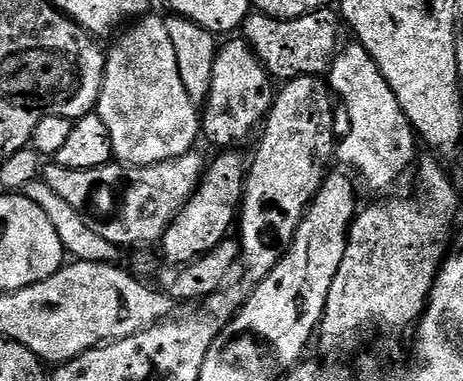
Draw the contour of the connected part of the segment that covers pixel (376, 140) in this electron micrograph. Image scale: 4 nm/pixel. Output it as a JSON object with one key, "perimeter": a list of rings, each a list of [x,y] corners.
{"perimeter":[[[344,44],[329,64],[329,88],[341,102],[342,112],[343,109],[347,112],[348,121],[347,134],[344,137],[342,134],[337,145],[337,161],[348,165],[343,166],[348,170],[356,169],[360,177],[358,180],[375,189],[378,185],[393,184],[410,167],[411,160],[413,165],[417,134],[369,51],[365,51],[361,44],[350,44]]]}

